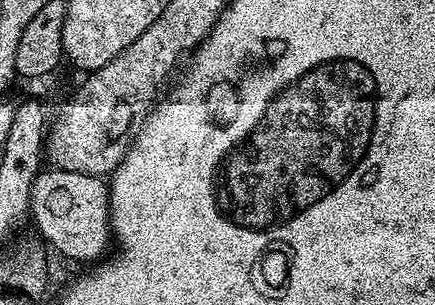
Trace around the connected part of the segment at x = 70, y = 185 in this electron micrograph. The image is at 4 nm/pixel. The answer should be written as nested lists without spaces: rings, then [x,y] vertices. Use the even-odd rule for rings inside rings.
[[[49,167],[40,170],[30,190],[30,212],[38,236],[54,251],[73,261],[100,260],[113,241],[110,217],[110,188],[104,178],[69,173]]]

